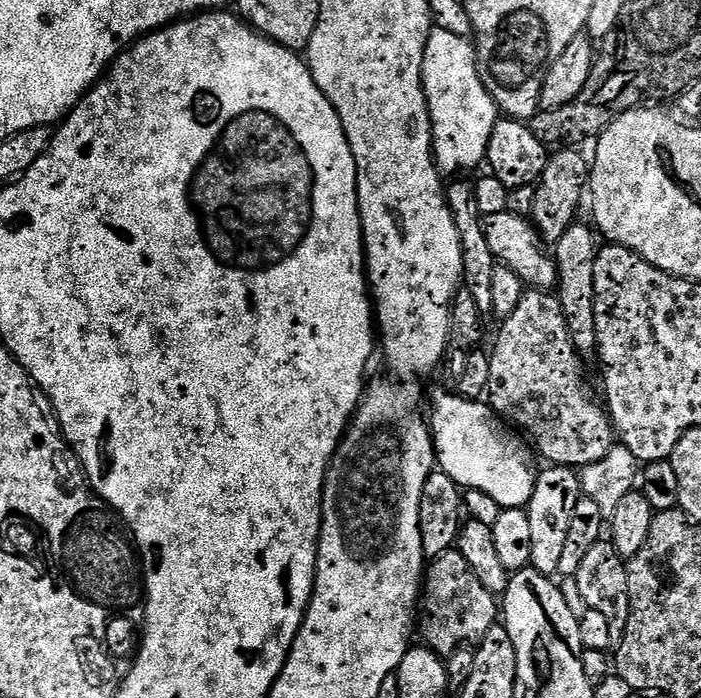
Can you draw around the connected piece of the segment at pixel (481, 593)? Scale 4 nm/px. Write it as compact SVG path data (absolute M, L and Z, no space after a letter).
M459 550L442 554L427 565L422 585L422 624L427 647L440 658L448 658L467 640L484 636L498 620L498 604L468 567Z

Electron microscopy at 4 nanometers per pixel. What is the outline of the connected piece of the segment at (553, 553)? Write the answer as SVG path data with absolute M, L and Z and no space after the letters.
M563 466L545 467L545 472L535 480L526 500L526 511L530 520L532 555L531 567L543 575L555 577L556 571L566 560L566 542L570 534L570 518L574 518L574 510L582 499L582 480L571 468Z

